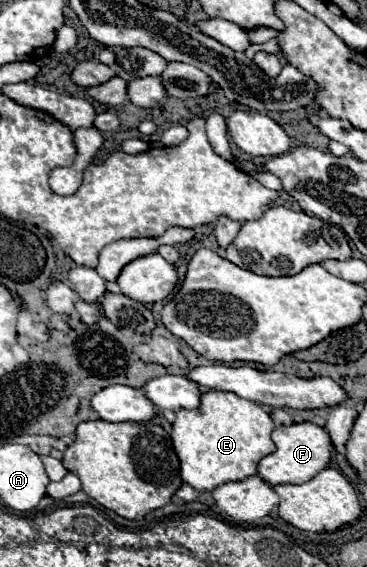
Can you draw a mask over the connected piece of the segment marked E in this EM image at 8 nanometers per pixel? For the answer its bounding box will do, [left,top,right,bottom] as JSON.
[172,391,274,491]

